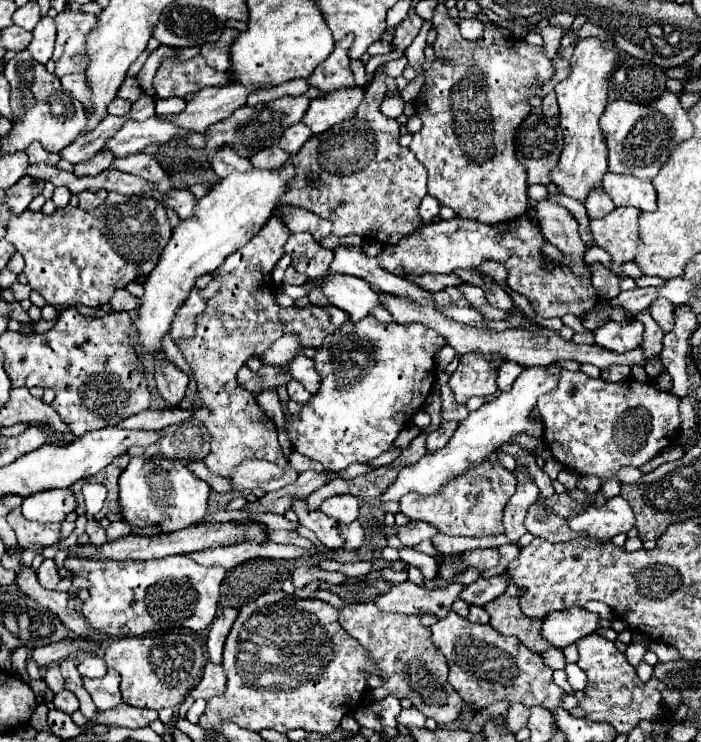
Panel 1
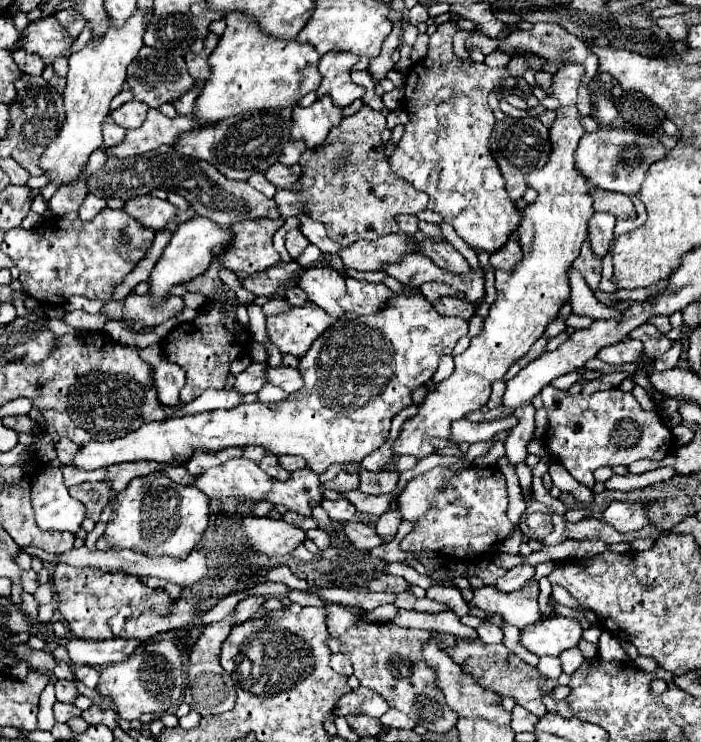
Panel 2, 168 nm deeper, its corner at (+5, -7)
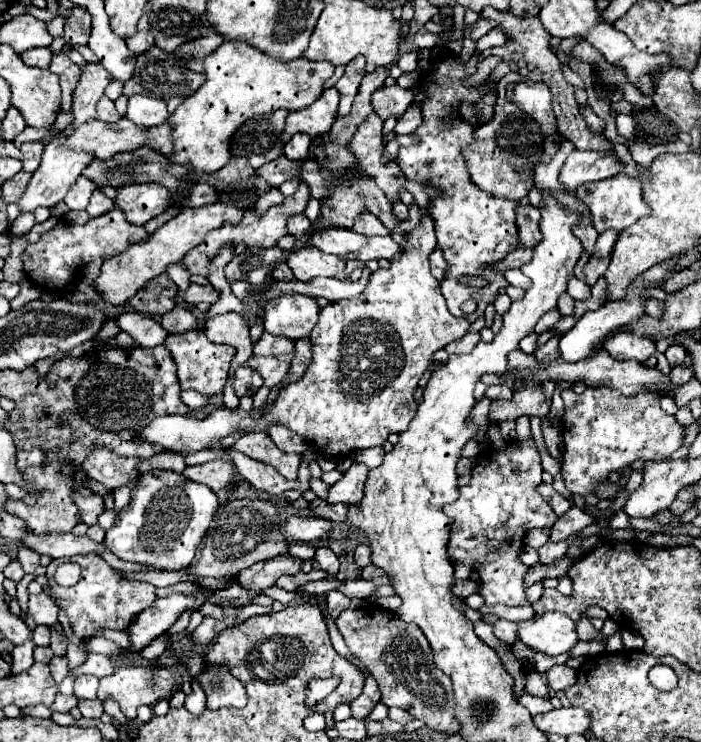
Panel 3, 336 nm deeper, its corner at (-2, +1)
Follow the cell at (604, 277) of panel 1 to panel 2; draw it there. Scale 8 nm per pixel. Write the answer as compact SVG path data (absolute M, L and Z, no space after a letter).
M584 242L582 250L580 250L580 256L576 258L574 262L576 270L584 276L584 280L588 282L588 286L592 290L598 288L598 282L600 282L600 272L602 272L602 260L598 260L594 254L592 254L592 248L590 248L590 242Z

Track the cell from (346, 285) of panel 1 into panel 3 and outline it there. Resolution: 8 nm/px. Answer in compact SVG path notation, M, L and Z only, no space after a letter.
M305 246L287 258L289 268L295 278L301 282L309 282L317 276L337 276L345 272L345 260L335 254L325 254L315 246Z

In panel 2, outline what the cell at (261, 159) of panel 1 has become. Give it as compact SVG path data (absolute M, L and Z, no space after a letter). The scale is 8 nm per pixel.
M278 162L272 166L272 168L268 168L266 170L266 178L280 190L280 188L284 188L284 190L300 190L300 182L298 182L298 178L300 178L300 164L296 164L296 166L280 166Z

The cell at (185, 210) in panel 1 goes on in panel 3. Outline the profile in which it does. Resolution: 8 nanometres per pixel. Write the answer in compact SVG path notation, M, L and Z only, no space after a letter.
M131 184L119 188L115 198L115 206L119 206L129 222L147 224L151 218L159 216L169 206L169 190L159 184Z

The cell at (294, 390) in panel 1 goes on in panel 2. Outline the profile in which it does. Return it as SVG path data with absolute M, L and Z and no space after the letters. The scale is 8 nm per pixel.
M264 384L262 390L258 392L260 402L280 402L284 398L288 398L288 394L284 394L284 390L280 390L280 388L272 386L272 384Z

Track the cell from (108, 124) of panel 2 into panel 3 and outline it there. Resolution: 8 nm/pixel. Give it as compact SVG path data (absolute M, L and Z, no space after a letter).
M103 96L99 100L99 104L97 104L97 118L103 120L103 122L109 122L109 124L115 124L115 122L121 120L121 116L119 116L119 112L115 108L115 102L109 100L107 96Z

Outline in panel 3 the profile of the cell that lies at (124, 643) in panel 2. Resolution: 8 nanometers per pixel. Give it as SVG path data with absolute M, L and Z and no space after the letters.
M199 588L191 594L173 594L169 598L159 598L153 602L153 606L149 606L147 610L143 610L137 616L137 622L131 624L127 628L131 646L127 648L129 652L141 652L145 646L151 644L151 640L155 640L157 636L161 636L165 630L169 630L179 614L187 608L199 608L203 604L203 592L207 592L209 588Z

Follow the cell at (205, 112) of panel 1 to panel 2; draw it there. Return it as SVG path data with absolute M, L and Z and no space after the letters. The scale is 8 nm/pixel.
M152 108L148 110L148 116L140 128L126 130L126 138L112 148L104 148L104 154L114 158L146 154L162 144L174 144L182 132L192 130L194 126L196 122L188 116L178 116L170 120L160 110Z

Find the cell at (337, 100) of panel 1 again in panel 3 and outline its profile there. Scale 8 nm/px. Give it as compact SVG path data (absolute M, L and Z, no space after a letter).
M327 88L311 106L291 112L287 116L281 138L287 142L297 132L305 132L313 138L329 132L337 118L337 106L339 106L339 92L335 88Z

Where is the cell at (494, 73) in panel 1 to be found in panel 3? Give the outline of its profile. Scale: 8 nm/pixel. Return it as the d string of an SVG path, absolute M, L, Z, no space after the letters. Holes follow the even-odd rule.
M457 56L441 58L429 66L427 74L423 76L427 92L427 100L421 106L423 124L413 132L417 142L399 150L397 164L409 180L423 184L425 180L435 180L435 184L441 188L441 194L431 198L429 204L429 214L435 222L437 246L443 250L443 256L449 262L447 276L441 282L441 292L451 312L461 310L461 304L467 298L475 298L477 310L469 314L469 322L473 322L485 312L485 306L495 300L497 290L509 286L503 274L493 272L487 268L487 264L503 260L509 252L513 252L519 244L519 236L515 226L517 202L479 190L479 186L475 186L471 180L463 158L463 148L475 142L475 130L479 124L483 124L483 114L479 110L481 98L491 92L497 94L497 82L493 80L493 74L489 74L479 86L467 86L467 78L465 62ZM463 276L479 276L487 282L487 286L471 288L461 280Z

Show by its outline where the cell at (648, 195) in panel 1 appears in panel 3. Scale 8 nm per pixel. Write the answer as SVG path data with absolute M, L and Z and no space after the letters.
M619 174L615 178L607 178L603 182L589 182L589 184L581 184L575 190L577 198L589 208L591 212L591 220L593 226L597 228L597 232L603 232L607 228L615 228L615 230L623 230L627 226L631 226L635 220L651 214L651 208L643 202L641 196L641 184L625 174Z

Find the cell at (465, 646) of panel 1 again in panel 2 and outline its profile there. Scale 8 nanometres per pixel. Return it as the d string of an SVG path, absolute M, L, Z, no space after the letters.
M458 638L458 644L452 650L448 650L448 654L452 654L454 662L458 662L466 674L472 674L480 682L480 686L490 688L500 696L512 696L516 704L524 706L534 716L546 714L546 706L542 704L542 696L538 688L538 678L540 678L538 668L532 668L526 662L522 662L516 654L508 652L504 644L484 644L480 642L480 638L476 640Z

